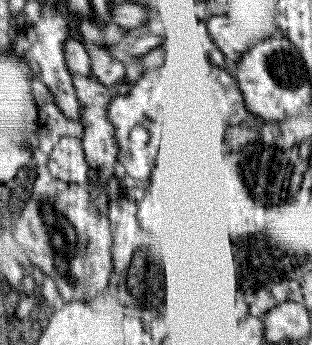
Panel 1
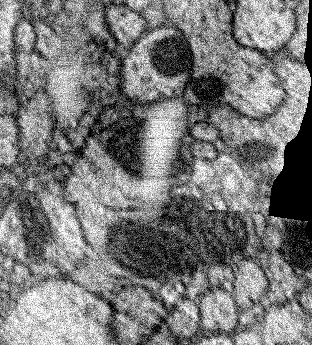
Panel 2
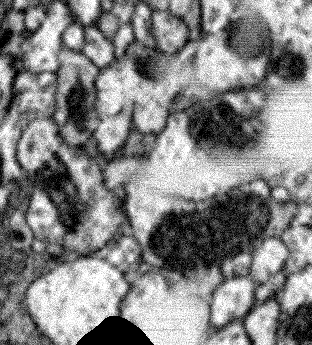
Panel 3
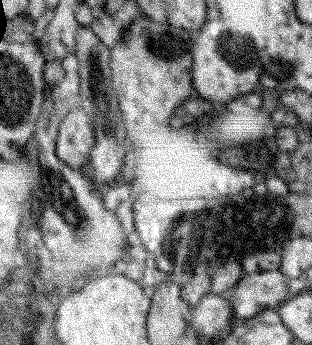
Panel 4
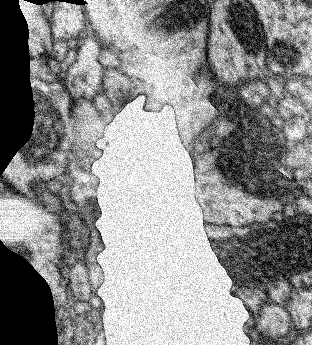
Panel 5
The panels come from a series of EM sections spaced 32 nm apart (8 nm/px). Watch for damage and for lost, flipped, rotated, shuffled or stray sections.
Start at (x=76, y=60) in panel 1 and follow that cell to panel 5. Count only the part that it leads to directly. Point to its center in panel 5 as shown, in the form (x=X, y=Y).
(x=110, y=60)

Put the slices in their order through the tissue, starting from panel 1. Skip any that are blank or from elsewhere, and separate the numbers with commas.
1, 2, 3, 4, 5

